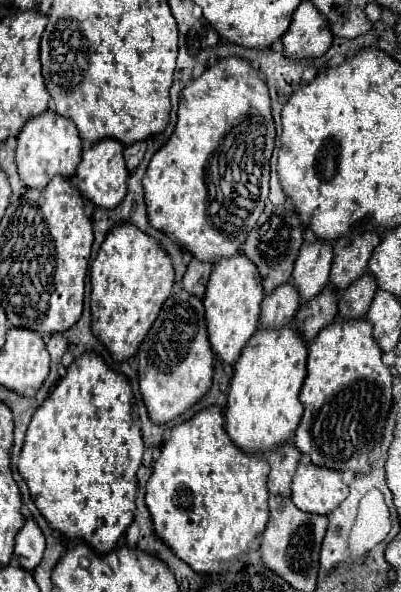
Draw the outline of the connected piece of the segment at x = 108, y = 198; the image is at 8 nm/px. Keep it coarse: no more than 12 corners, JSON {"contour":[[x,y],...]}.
{"contour":[[119,142],[83,152],[79,194],[111,210],[127,194]]}

